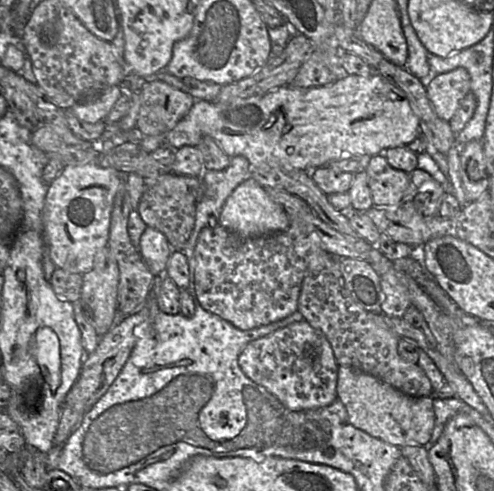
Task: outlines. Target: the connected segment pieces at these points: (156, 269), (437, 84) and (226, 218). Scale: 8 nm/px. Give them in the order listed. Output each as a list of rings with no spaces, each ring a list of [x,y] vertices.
[[[147,226],[140,237],[138,251],[150,272],[156,276],[166,272],[173,249],[163,233]]]
[[[459,67],[437,75],[425,87],[428,99],[437,116],[449,122],[470,92],[470,76],[466,69]]]
[[[249,177],[229,195],[221,210],[218,223],[242,238],[282,232],[291,226],[290,218],[284,208],[276,203],[253,177]]]

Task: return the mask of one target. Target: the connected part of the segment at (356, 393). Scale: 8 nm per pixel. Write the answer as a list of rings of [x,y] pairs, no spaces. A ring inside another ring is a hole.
[[[339,366],[337,397],[345,405],[353,426],[384,442],[403,448],[424,446],[431,438],[435,425],[431,396],[412,397],[355,367]]]

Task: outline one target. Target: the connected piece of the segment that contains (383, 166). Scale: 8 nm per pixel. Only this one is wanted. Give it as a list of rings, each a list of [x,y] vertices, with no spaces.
[[[379,154],[371,156],[365,171],[367,173],[374,207],[395,207],[405,199],[413,199],[410,174],[392,168],[388,164],[385,156]]]

